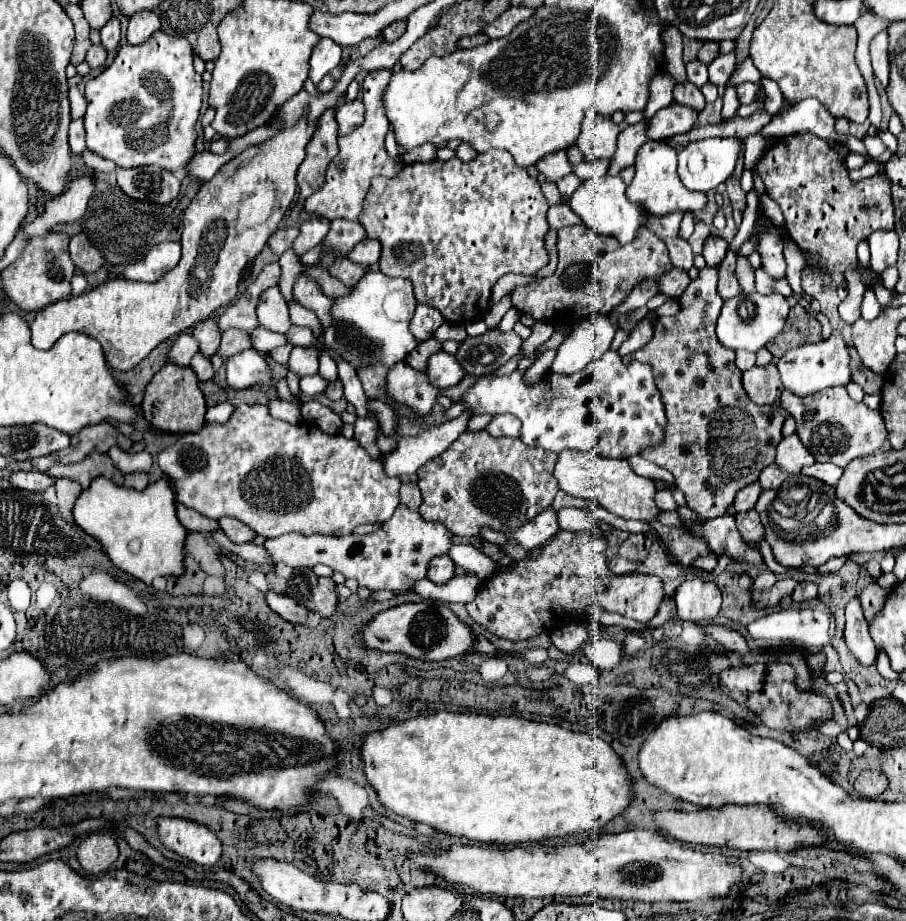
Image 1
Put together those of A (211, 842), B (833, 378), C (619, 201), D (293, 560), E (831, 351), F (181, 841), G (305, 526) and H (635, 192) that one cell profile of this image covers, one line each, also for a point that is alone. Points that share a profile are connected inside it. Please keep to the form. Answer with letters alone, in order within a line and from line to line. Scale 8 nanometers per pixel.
A F
B E
C
D
G
H

